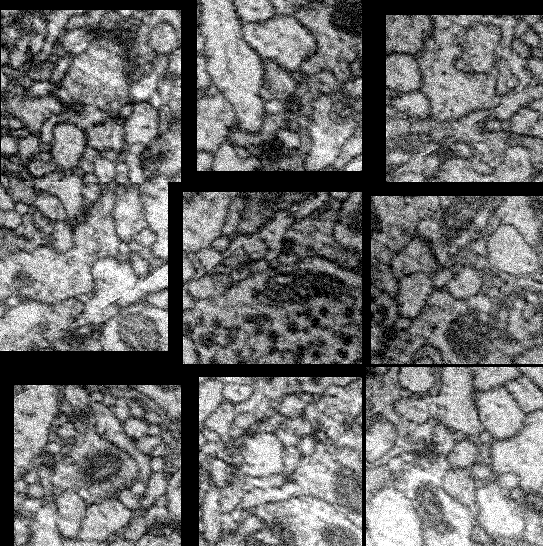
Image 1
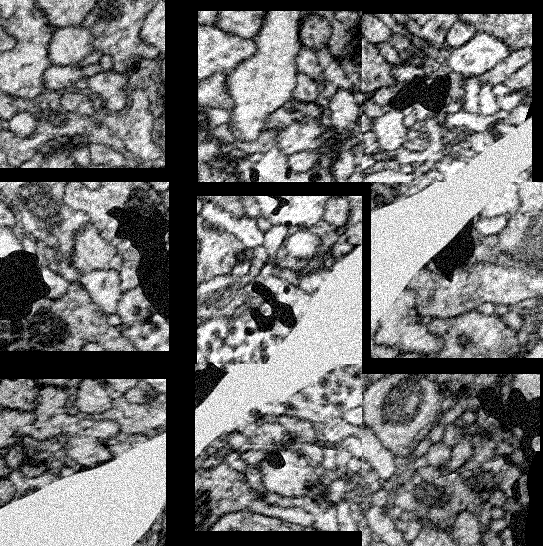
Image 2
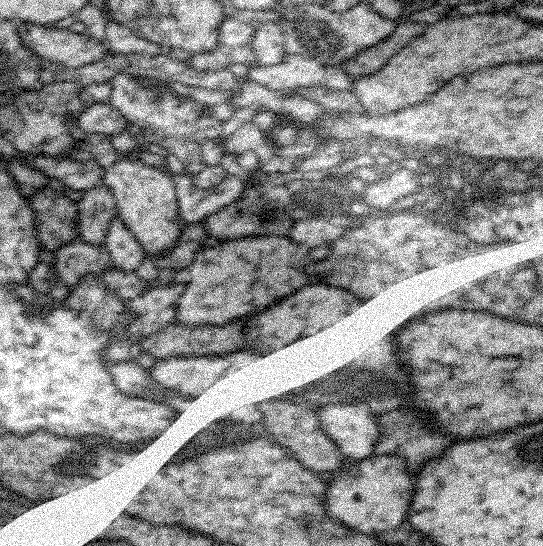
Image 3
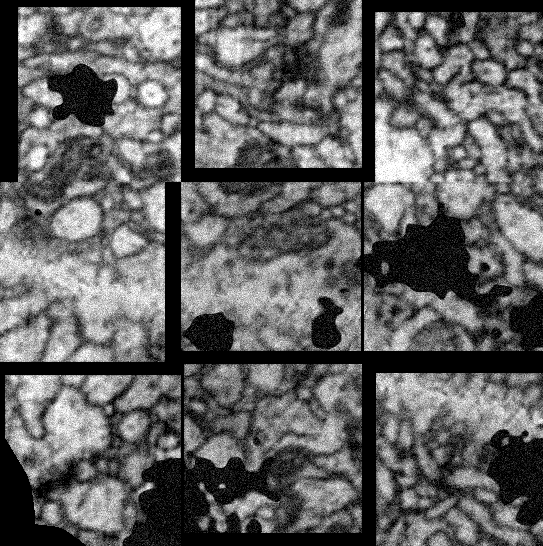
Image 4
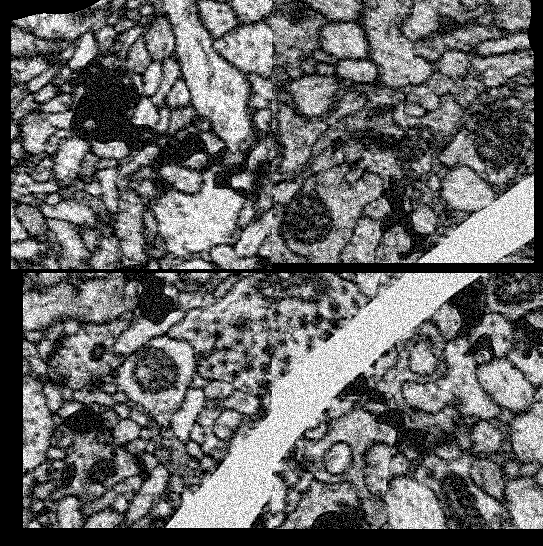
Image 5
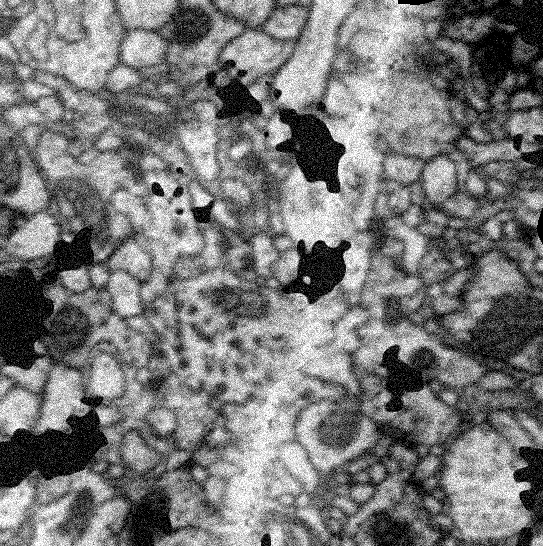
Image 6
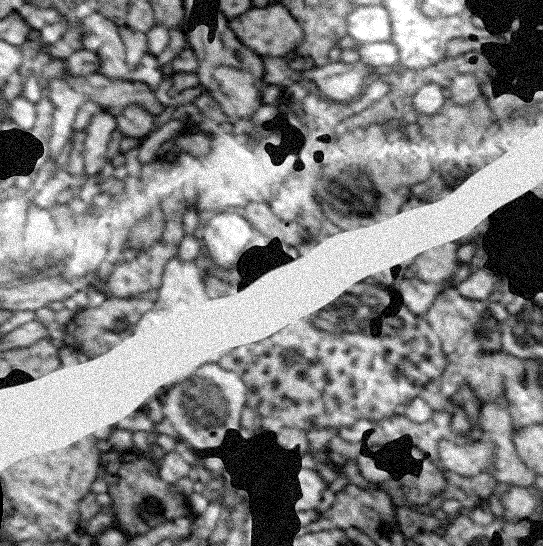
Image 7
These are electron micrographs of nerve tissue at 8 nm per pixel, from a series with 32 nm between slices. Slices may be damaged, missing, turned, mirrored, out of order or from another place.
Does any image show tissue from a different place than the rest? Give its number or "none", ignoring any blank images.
3

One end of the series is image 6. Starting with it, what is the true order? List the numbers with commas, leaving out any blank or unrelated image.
6, 1, 2, 5, 7, 4

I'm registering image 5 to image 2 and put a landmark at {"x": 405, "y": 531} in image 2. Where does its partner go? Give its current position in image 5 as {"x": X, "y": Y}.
{"x": 130, "y": 500}

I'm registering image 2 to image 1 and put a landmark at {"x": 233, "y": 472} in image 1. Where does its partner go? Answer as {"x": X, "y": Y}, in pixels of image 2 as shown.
{"x": 322, "y": 495}

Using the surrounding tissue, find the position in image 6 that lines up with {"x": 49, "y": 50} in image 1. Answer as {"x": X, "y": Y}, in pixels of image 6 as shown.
{"x": 468, "y": 89}

